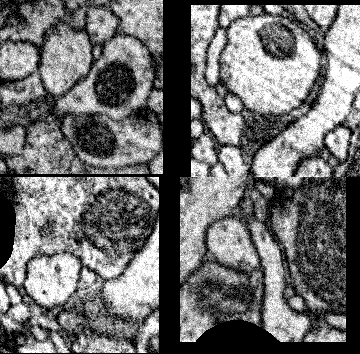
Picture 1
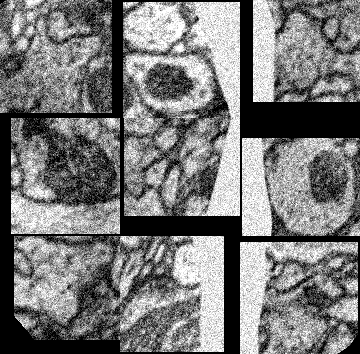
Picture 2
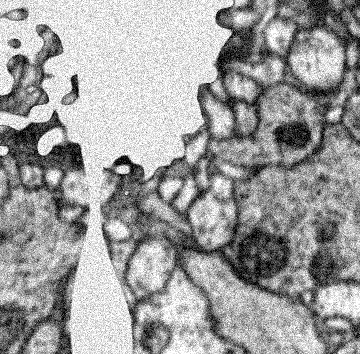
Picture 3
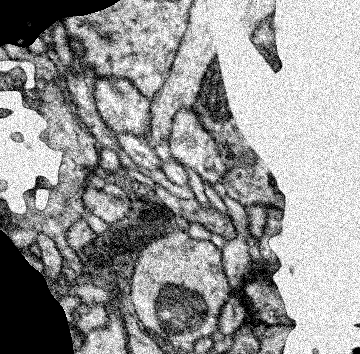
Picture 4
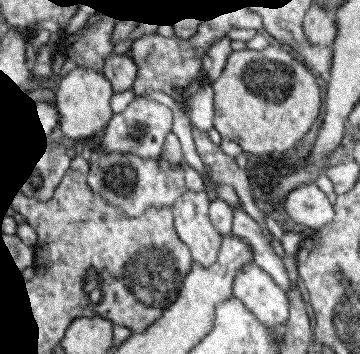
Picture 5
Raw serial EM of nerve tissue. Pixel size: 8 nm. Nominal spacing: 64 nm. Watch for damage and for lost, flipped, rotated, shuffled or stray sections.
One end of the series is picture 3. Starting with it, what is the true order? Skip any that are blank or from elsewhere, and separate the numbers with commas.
3, 4, 5, 2, 1

